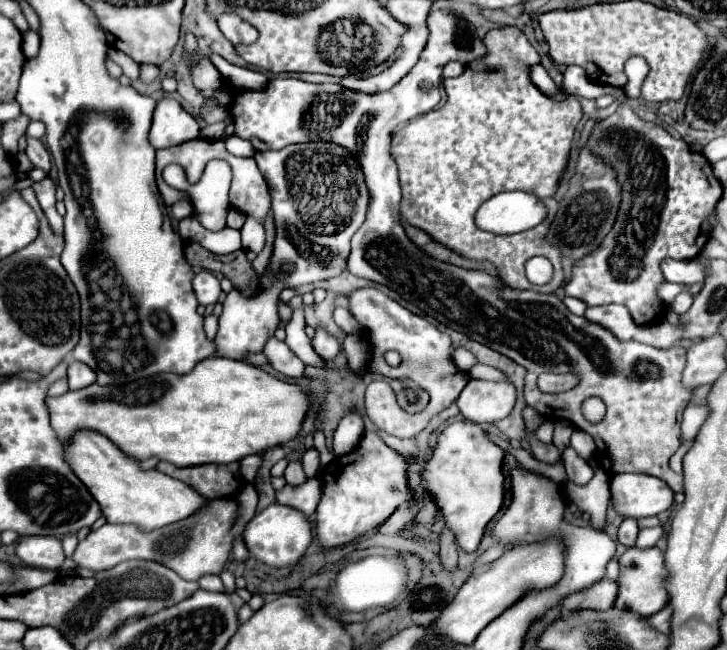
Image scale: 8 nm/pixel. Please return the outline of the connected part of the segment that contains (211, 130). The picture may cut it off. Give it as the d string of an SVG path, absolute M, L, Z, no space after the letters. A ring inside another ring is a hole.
M225 121L207 125L207 127L201 131L201 137L203 137L203 139L223 139L223 131L225 131L225 127L227 127Z

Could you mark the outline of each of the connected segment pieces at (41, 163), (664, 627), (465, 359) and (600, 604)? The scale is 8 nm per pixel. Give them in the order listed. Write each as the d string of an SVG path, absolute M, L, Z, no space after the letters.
M27 137L27 149L25 149L27 157L31 159L31 163L39 169L43 169L47 175L51 171L51 155L49 151L45 149L45 145L39 141L39 139L29 139Z
M665 607L659 613L651 615L649 617L649 623L651 623L653 629L657 629L661 633L671 633L671 615L673 615L673 609L671 607Z
M453 349L451 359L455 361L455 365L457 365L463 373L469 373L469 369L477 363L477 359L475 359L467 349Z
M601 579L595 585L581 589L579 593L571 593L563 599L563 613L569 611L577 611L577 609L597 609L597 611L605 611L611 609L617 597L619 585L617 581L611 579Z

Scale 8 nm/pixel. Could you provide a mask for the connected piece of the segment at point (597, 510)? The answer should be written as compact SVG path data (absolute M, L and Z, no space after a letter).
M592 464L593 478L583 485L565 485L565 495L569 501L577 505L579 511L589 511L591 515L591 527L597 531L603 531L605 517L607 517L607 505L611 501L609 477L605 470L598 464Z

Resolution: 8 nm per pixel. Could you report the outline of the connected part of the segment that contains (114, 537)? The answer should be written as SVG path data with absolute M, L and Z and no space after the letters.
M211 499L209 505L205 505L185 521L159 527L151 533L143 533L135 525L105 523L101 529L91 531L83 541L79 541L71 559L77 567L91 571L105 571L129 559L151 559L161 565L167 565L187 581L199 581L203 575L219 575L233 549L235 535L231 529L237 517L237 509L237 499Z

